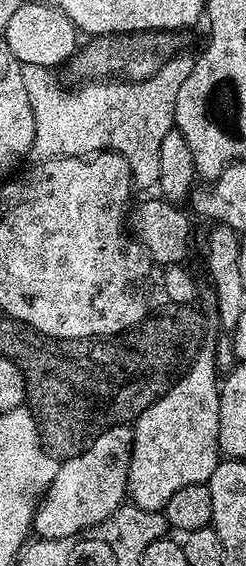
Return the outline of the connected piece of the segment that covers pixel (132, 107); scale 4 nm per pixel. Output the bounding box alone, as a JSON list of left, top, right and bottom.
[22,55,194,189]

